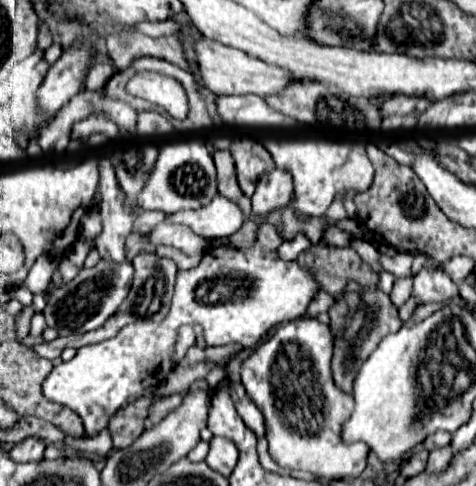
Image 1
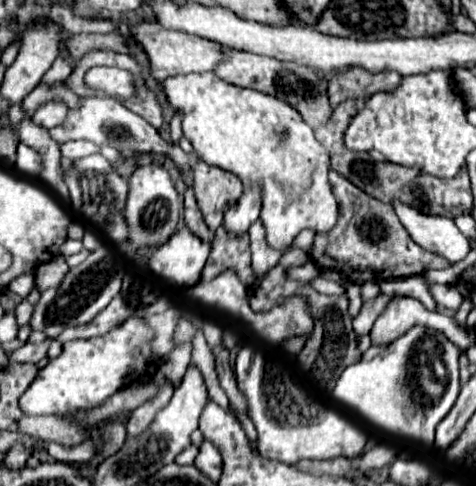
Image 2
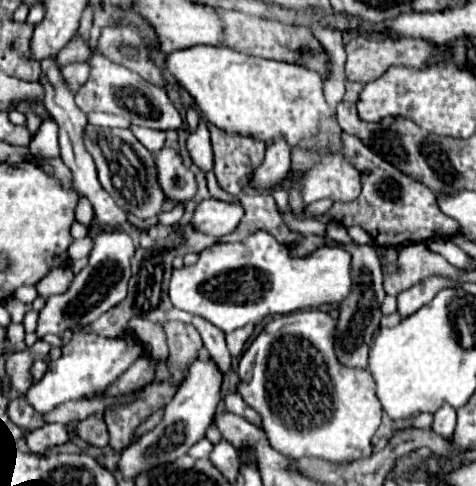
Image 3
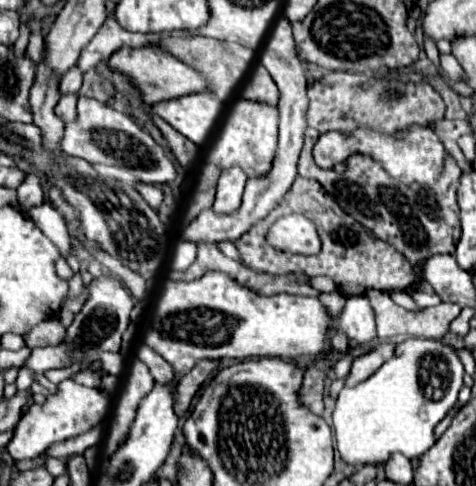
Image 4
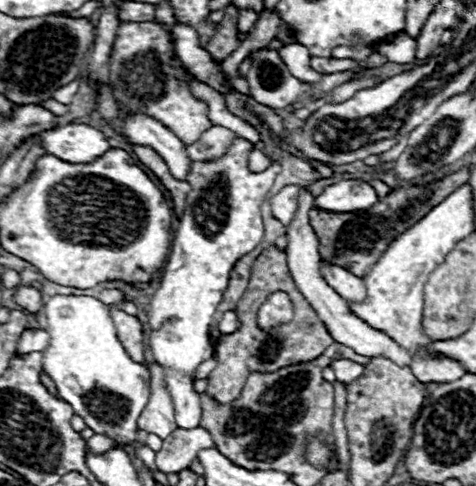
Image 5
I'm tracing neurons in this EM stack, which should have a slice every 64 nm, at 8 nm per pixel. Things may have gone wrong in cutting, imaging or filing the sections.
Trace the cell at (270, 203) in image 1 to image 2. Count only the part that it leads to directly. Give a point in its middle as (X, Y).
(238, 220)

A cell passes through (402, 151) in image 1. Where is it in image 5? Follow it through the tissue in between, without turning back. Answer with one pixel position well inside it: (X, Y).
(264, 429)

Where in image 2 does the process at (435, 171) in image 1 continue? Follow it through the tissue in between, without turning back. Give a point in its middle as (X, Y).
(438, 234)

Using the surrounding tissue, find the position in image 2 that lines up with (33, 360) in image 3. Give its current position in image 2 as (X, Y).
(21, 364)

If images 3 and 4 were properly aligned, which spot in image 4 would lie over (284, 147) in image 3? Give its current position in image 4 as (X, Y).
(237, 189)

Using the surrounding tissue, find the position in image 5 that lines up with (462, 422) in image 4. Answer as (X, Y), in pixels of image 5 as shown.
(54, 413)

